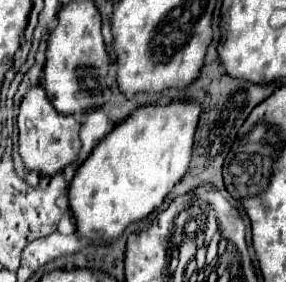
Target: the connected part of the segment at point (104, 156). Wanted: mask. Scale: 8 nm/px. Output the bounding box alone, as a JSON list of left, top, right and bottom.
[68,100,202,242]

